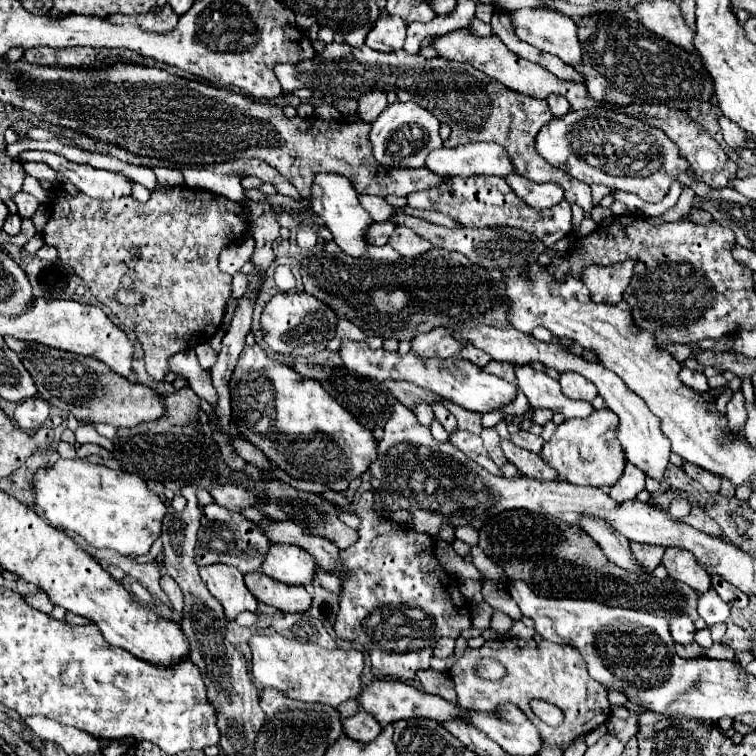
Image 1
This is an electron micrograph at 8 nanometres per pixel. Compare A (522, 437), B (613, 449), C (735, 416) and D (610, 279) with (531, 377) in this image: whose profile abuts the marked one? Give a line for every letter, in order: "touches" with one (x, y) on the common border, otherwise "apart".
A: apart
B: touches (580, 417)
C: apart
D: apart

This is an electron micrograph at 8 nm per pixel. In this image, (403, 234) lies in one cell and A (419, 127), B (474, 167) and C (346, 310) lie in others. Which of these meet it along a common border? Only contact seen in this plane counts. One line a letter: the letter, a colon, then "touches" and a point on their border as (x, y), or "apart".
A: apart
B: apart
C: touches (418, 255)

